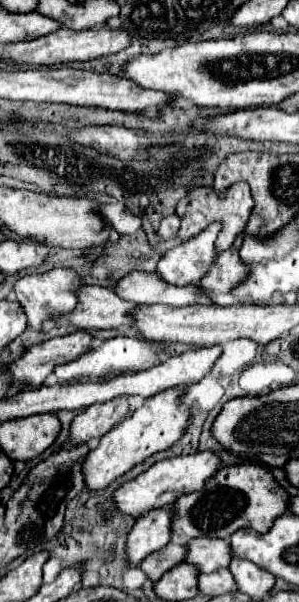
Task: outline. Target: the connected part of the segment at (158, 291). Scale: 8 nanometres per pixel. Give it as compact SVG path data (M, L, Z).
M129 272L123 276L117 286L115 294L127 302L133 304L169 304L169 306L187 306L195 304L201 298L201 292L197 286L169 286L167 282L161 282L157 274L149 272Z

